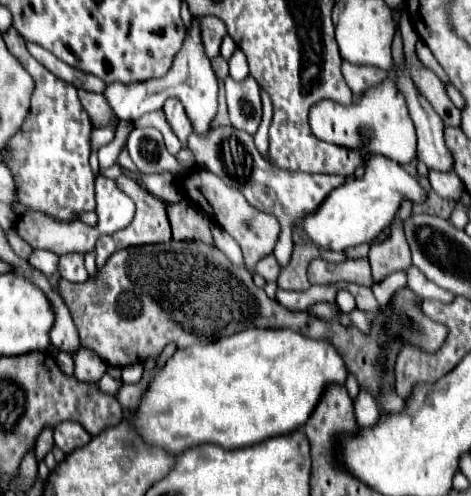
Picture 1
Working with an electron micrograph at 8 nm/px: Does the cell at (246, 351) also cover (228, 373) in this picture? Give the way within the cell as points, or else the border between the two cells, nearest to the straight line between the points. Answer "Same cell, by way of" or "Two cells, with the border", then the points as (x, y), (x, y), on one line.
Same cell, by way of (237, 362)

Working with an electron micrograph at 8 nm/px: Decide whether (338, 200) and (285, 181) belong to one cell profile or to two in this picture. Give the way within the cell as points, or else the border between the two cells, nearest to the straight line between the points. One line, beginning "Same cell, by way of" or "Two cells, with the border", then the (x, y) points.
Two cells, with the border (293, 227), (303, 217), (316, 212), (324, 203), (324, 200), (336, 188), (346, 183), (347, 177)

